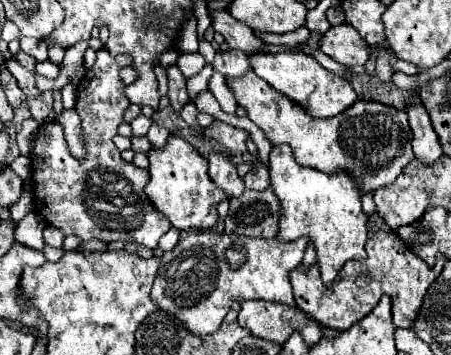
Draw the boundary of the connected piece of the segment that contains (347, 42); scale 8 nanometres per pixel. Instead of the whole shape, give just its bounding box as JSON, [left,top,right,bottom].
[320,23,370,67]

